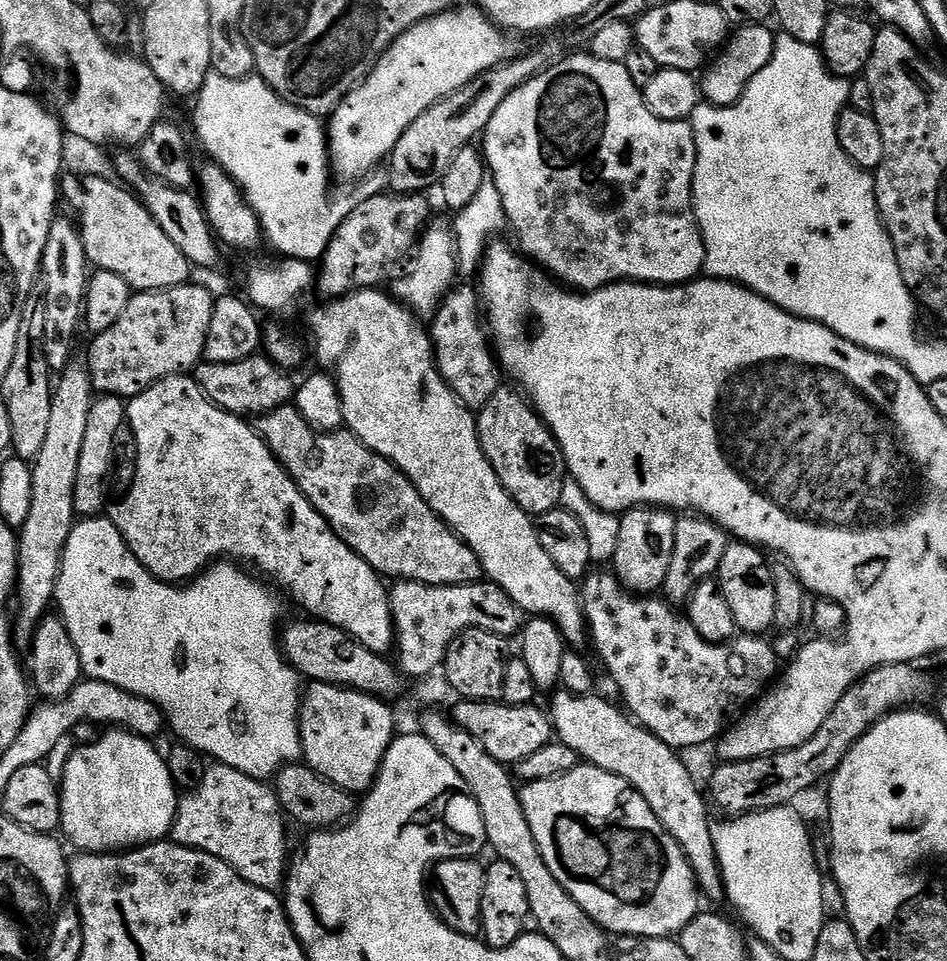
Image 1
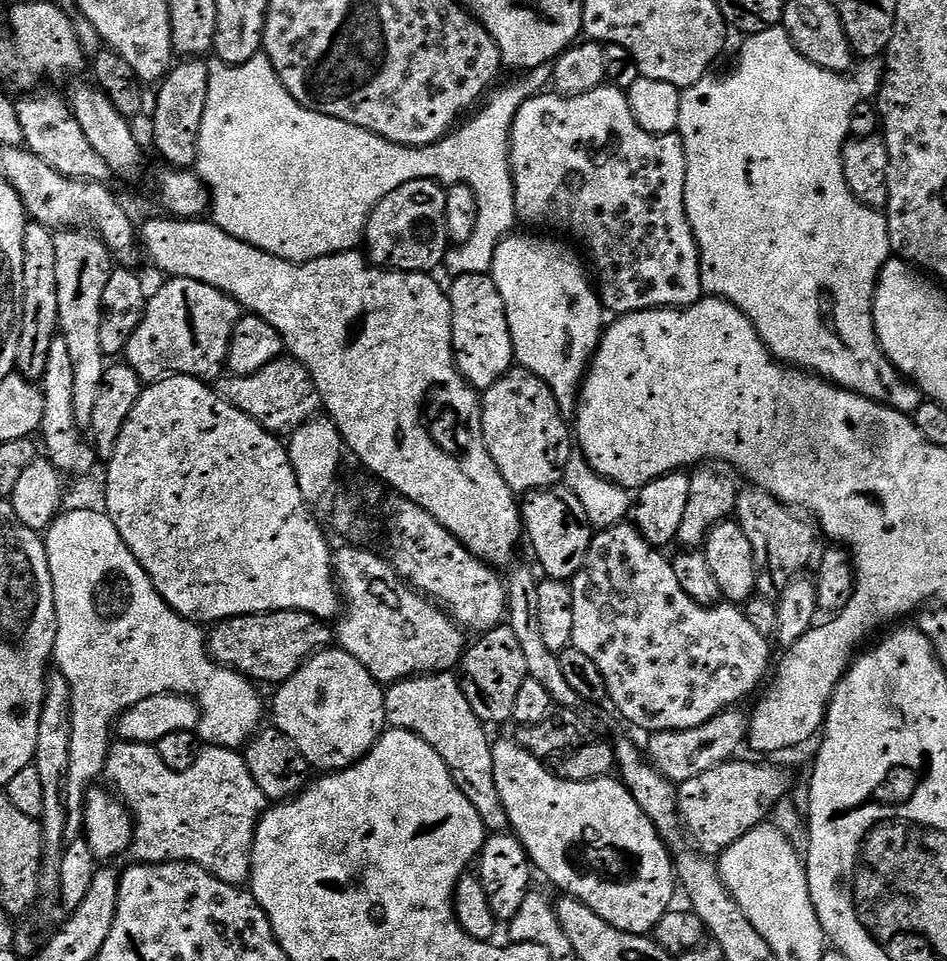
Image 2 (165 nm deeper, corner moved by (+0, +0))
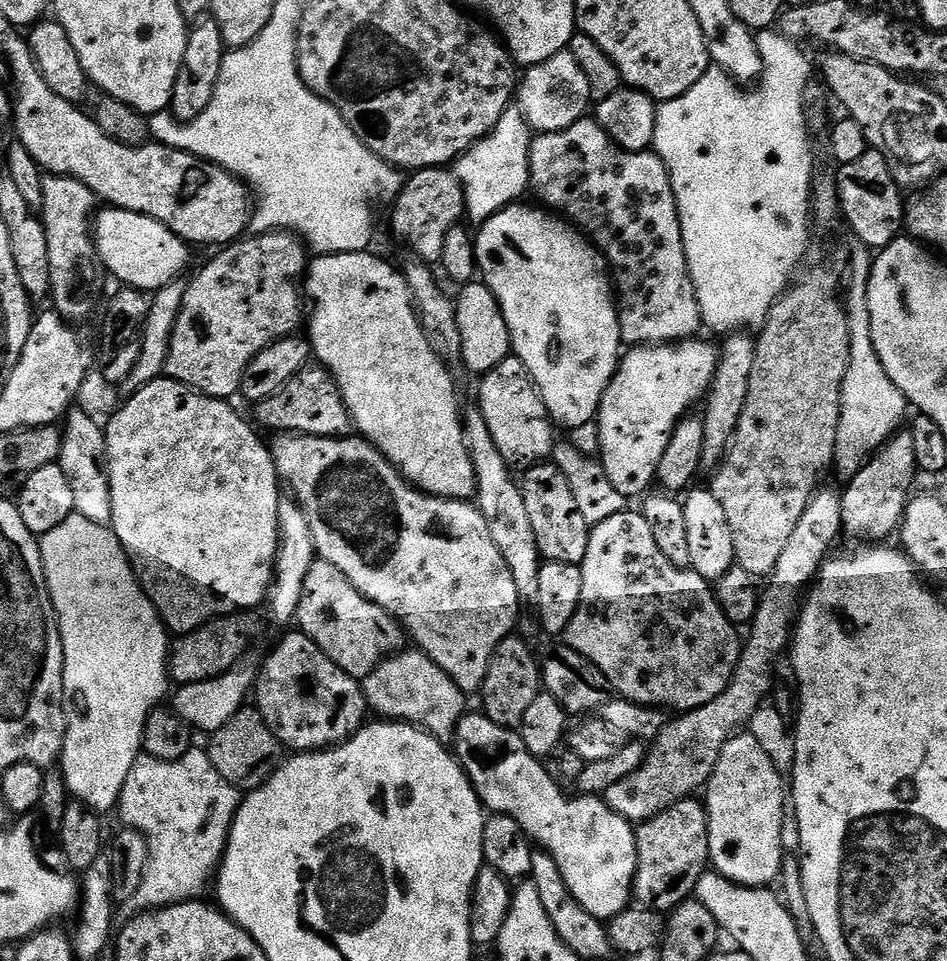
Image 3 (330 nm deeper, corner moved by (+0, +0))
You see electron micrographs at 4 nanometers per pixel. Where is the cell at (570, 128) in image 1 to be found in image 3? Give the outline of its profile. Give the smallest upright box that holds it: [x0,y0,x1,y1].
[530,118,702,346]

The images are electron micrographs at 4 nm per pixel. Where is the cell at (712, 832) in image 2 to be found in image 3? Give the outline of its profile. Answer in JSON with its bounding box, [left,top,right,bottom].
[634,798,709,913]

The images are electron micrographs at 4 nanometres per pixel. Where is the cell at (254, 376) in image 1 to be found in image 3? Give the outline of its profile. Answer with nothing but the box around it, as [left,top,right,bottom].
[254,366,354,436]

